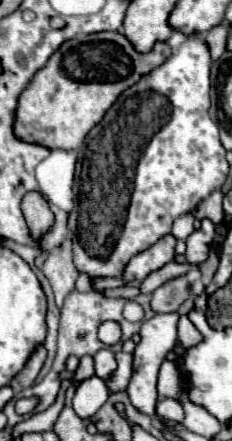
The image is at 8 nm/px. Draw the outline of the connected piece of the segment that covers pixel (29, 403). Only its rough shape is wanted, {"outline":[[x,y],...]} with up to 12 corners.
{"outline":[[20,399],[16,403],[18,415],[32,413],[40,399]]}

